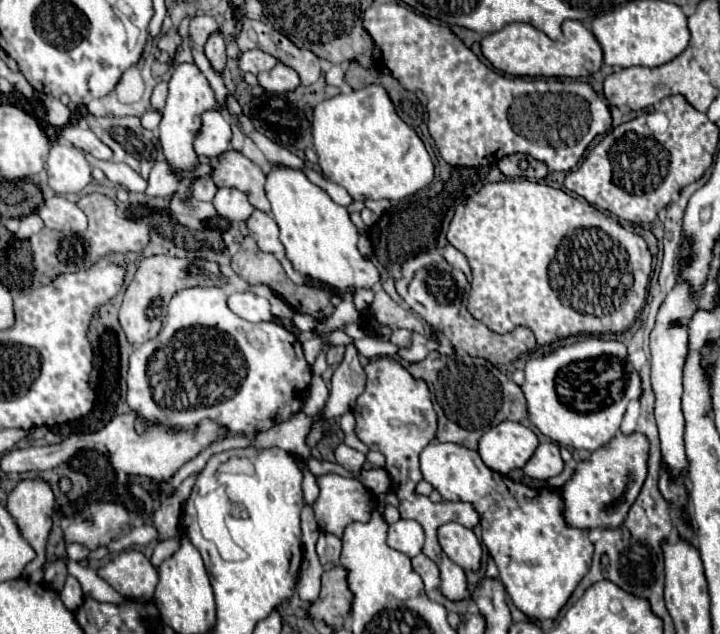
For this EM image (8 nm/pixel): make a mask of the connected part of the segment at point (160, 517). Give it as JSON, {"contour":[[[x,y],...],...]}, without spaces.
{"contour":[[[197,476],[185,478],[185,480],[181,482],[181,486],[175,490],[175,496],[165,498],[163,504],[155,510],[155,514],[153,514],[153,524],[155,524],[155,528],[159,530],[159,540],[177,536],[177,534],[181,532],[181,524],[179,524],[181,508],[183,508],[183,504],[185,504],[191,488],[195,486],[195,478],[197,478]]]}

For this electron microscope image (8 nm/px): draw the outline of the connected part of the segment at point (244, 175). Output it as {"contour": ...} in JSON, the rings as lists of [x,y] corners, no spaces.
{"contour":[[[227,150],[219,156],[209,158],[211,178],[217,188],[237,188],[241,190],[249,202],[263,212],[269,212],[269,202],[265,196],[265,174],[241,152]]]}

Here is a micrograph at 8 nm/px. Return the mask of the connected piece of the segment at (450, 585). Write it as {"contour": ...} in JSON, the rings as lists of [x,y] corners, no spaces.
{"contour":[[[375,358],[365,364],[367,372],[367,386],[365,392],[357,398],[353,406],[353,416],[357,422],[357,436],[363,444],[369,446],[369,450],[377,450],[385,456],[387,464],[385,470],[391,478],[391,488],[399,498],[399,512],[401,518],[411,518],[421,524],[425,532],[425,544],[423,554],[429,556],[433,562],[437,562],[441,572],[441,590],[443,596],[449,600],[461,600],[469,596],[465,572],[451,562],[451,558],[445,556],[437,542],[437,528],[445,522],[458,522],[463,526],[474,529],[479,524],[479,514],[471,504],[465,502],[439,502],[433,504],[427,496],[415,494],[417,482],[421,480],[419,470],[419,452],[433,440],[437,430],[437,414],[433,410],[431,392],[425,384],[425,380],[417,380],[409,374],[409,370],[395,358]]]}

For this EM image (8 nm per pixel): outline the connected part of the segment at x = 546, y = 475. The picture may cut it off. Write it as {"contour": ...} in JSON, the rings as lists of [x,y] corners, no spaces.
{"contour":[[[543,442],[537,446],[535,454],[523,466],[523,472],[535,480],[549,480],[563,472],[563,458],[553,442]]]}

